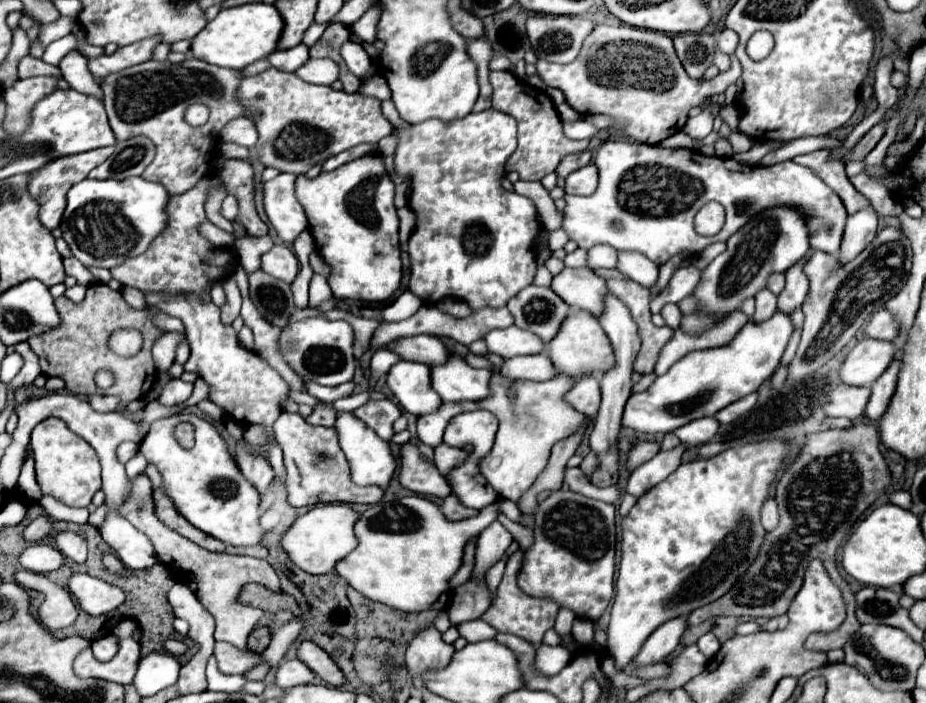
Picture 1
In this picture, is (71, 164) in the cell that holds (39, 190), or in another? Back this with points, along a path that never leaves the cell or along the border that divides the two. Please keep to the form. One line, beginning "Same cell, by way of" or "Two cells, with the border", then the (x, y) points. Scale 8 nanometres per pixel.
Same cell, by way of (35, 188), (57, 167)

